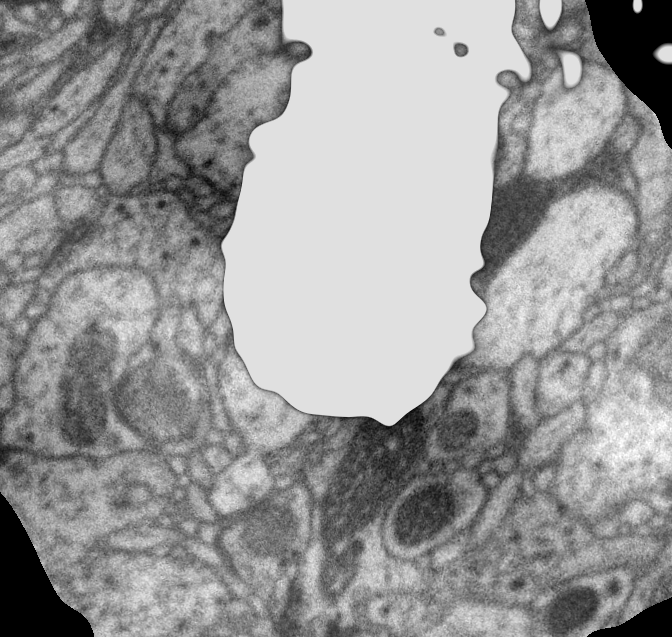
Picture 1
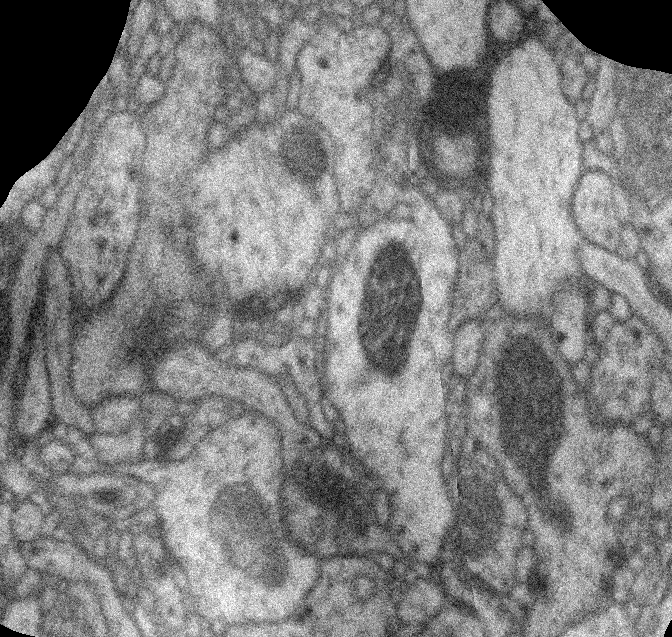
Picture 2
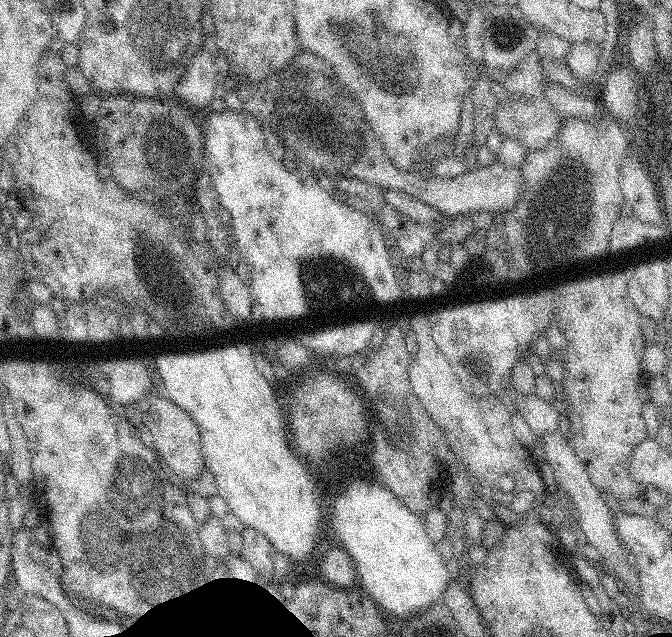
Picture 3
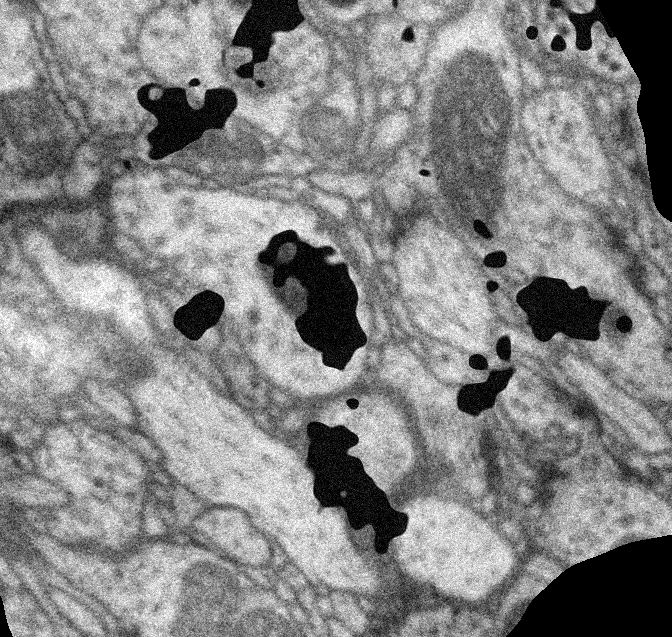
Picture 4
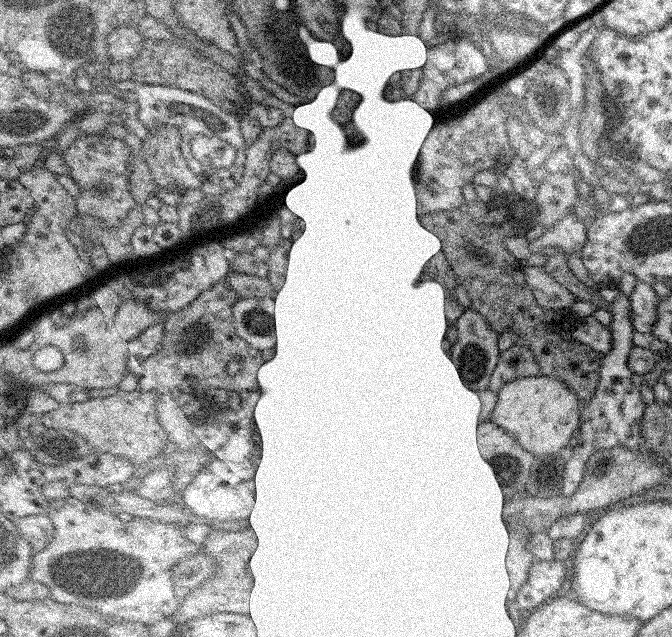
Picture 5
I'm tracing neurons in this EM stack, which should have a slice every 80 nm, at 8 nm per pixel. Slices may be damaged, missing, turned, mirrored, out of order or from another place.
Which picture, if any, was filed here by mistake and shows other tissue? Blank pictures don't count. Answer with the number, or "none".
5

